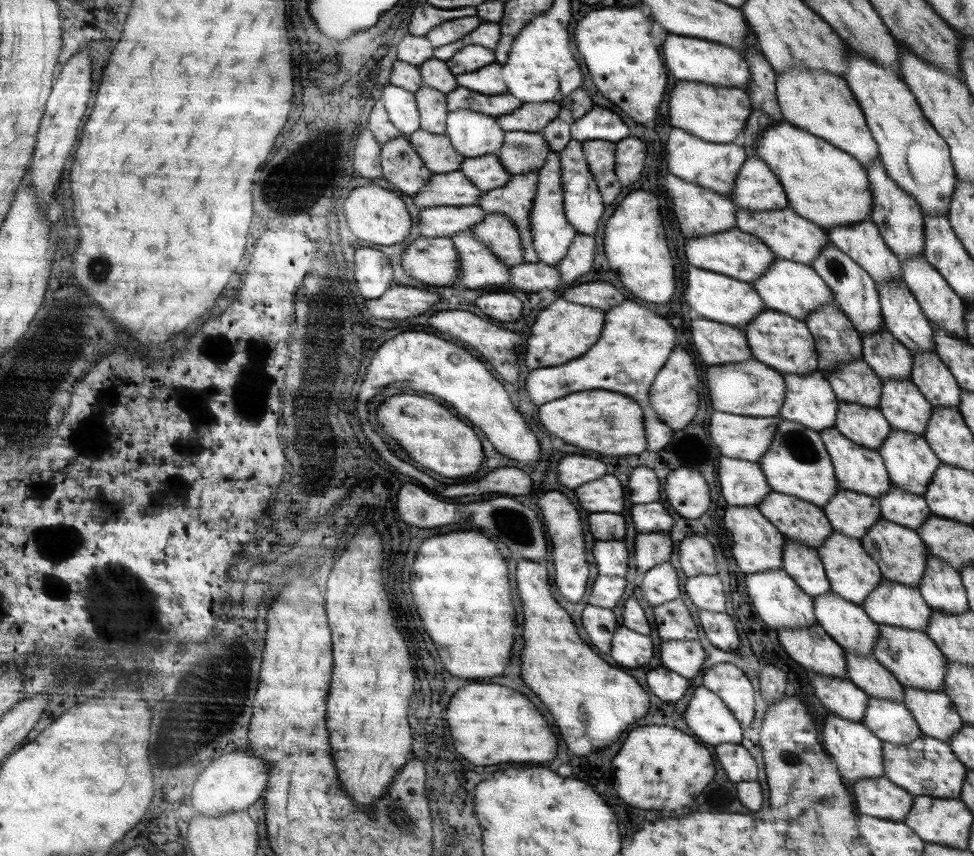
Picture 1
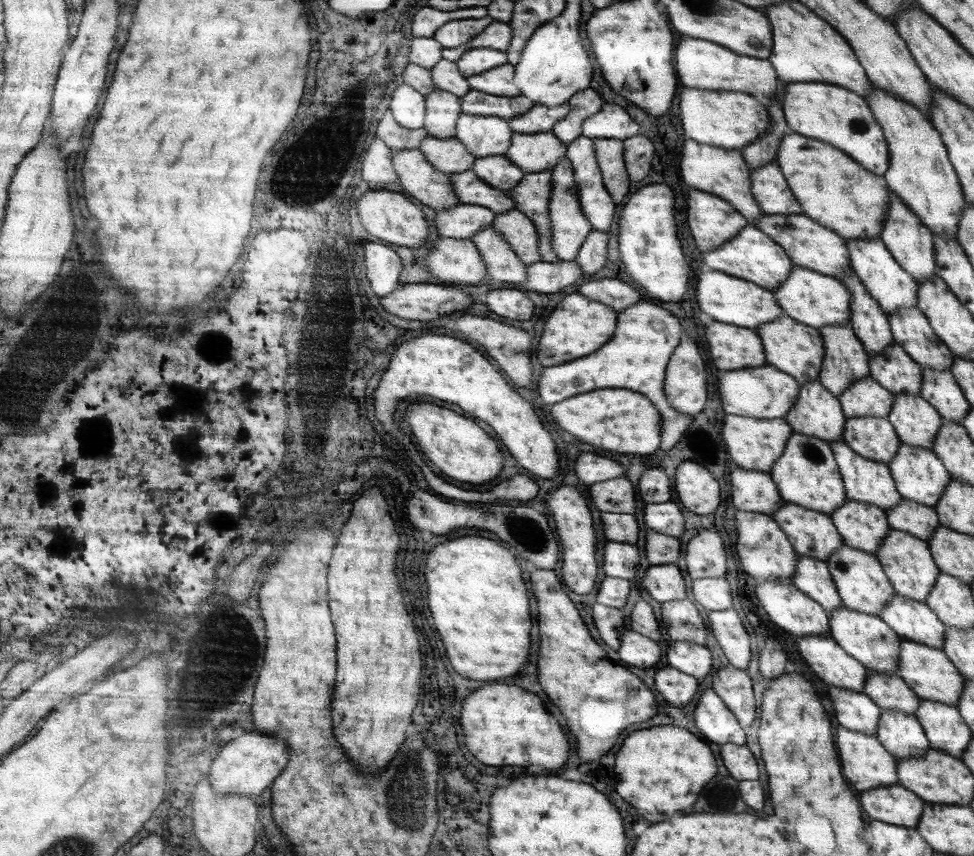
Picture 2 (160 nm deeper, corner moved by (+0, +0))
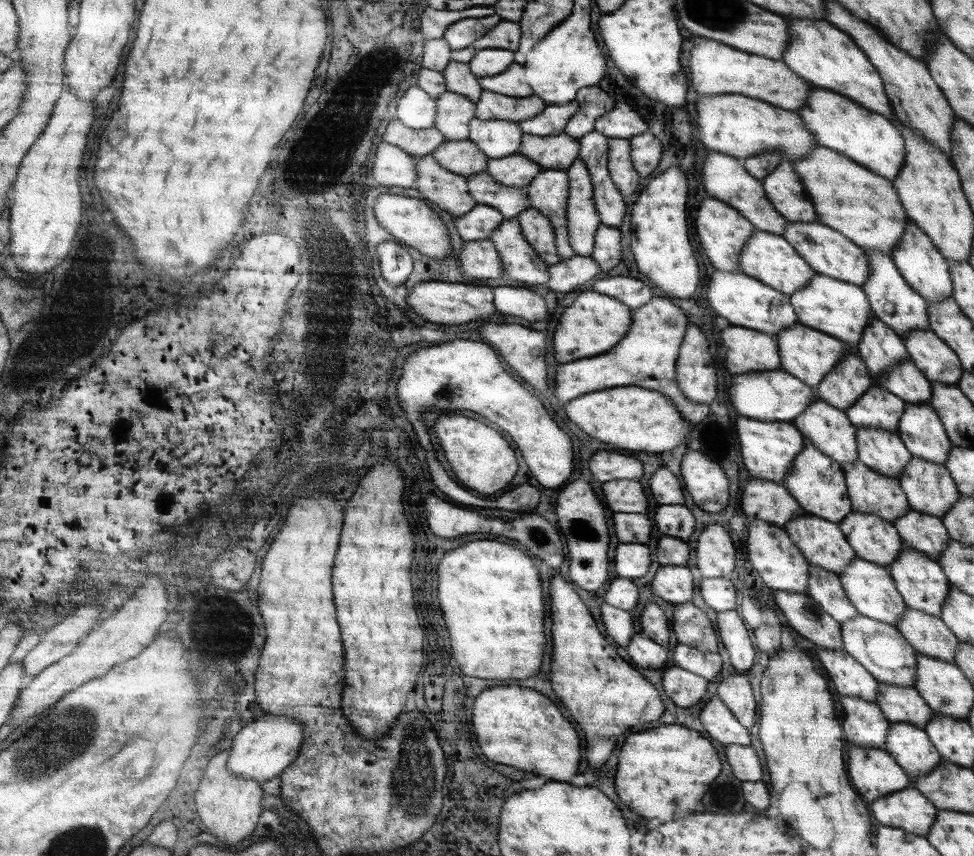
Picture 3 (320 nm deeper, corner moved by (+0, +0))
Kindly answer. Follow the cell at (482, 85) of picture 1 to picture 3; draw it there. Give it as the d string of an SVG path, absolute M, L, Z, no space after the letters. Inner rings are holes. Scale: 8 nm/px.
M511 64L507 72L478 78L480 87L491 92L499 92L505 96L531 96L531 88L523 82L523 68Z

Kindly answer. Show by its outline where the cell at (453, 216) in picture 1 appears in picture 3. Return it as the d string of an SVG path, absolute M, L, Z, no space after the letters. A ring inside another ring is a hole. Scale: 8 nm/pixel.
M478 204L459 219L454 218L453 225L463 241L489 239L492 232L504 222L505 218L489 207Z

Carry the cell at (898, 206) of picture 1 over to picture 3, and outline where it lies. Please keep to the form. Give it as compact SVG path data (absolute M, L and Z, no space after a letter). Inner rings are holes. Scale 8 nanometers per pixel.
M909 220L906 222L904 236L889 255L904 280L927 302L941 302L952 296L954 284L950 276L949 262L944 259L944 256L941 256L936 245L929 240L927 233L917 228L916 224Z

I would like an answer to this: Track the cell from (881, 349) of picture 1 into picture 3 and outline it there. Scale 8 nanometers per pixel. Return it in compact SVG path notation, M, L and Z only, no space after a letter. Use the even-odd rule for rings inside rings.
M911 360L888 366L877 380L877 386L899 397L907 405L929 405L931 382Z

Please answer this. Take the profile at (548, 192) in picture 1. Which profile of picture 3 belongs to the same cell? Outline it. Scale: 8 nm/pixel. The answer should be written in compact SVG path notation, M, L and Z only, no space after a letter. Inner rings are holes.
M579 158L565 172L568 174L569 195L565 207L570 247L577 256L590 256L594 236L600 225L595 212L593 187L586 164Z

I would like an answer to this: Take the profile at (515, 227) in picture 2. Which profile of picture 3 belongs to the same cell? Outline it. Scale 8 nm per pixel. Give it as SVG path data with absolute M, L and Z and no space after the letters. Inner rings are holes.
M530 208L522 211L516 219L528 243L534 248L544 263L557 264L561 258L557 254L555 237L549 219L537 210Z

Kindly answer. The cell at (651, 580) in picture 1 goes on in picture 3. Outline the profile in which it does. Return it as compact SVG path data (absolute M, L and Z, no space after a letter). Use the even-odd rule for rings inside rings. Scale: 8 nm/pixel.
M659 566L651 580L652 592L671 605L690 602L693 578L687 566Z

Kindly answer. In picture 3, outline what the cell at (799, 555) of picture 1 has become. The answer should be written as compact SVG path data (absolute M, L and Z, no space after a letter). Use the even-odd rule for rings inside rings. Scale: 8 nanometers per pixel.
M809 565L808 590L805 594L820 604L840 625L858 615L857 608L844 592L840 577L823 568Z

